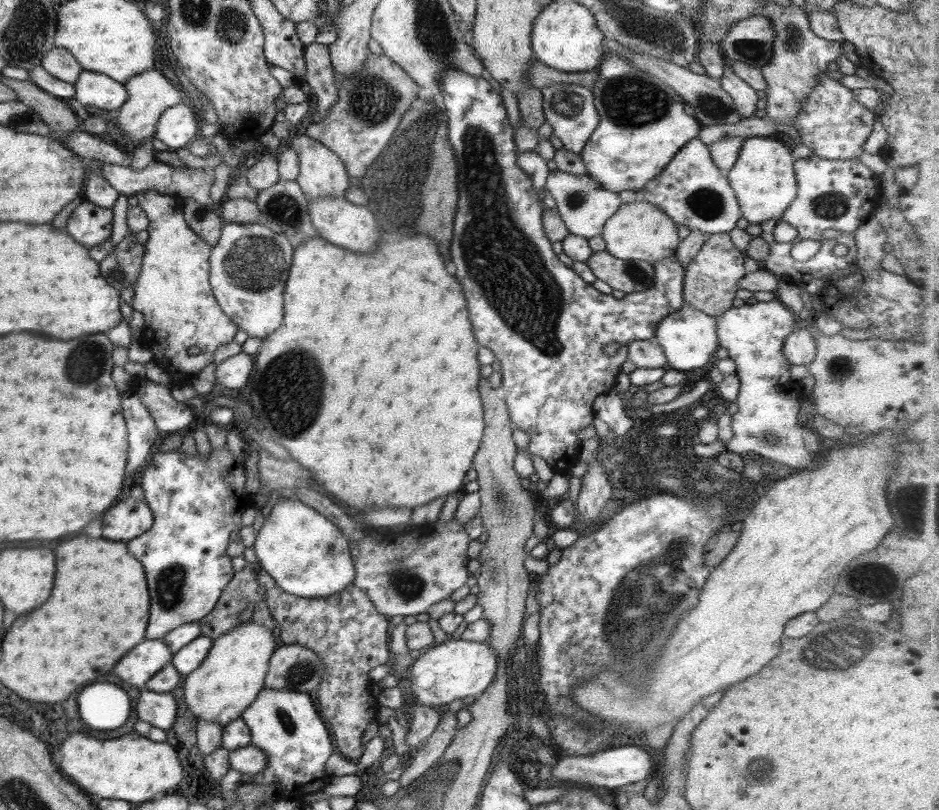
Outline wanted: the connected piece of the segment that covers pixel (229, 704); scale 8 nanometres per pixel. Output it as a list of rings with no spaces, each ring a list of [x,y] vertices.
[[[254,619],[218,636],[202,664],[185,680],[184,702],[188,710],[197,720],[216,722],[222,727],[241,718],[242,712],[254,702],[258,692],[265,688],[270,657],[277,646],[273,631],[260,626]]]

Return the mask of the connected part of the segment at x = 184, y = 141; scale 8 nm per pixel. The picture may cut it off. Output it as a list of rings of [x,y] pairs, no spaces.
[[[183,102],[167,108],[159,118],[155,138],[164,142],[169,150],[185,148],[194,137],[201,136],[198,130],[198,118],[196,117],[196,111]]]

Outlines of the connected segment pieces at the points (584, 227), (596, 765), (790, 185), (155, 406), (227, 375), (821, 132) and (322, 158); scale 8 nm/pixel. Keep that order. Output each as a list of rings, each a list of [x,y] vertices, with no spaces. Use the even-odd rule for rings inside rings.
[[[558,170],[552,171],[547,176],[545,188],[554,197],[556,201],[555,209],[568,227],[569,234],[587,239],[602,234],[606,221],[616,214],[616,211],[622,206],[622,199],[620,199],[618,193],[602,188],[586,173],[582,176],[576,176]]]
[[[620,746],[612,747],[612,750],[604,750],[586,756],[562,756],[562,760],[552,767],[550,778],[556,780],[572,780],[574,782],[586,782],[600,787],[626,788],[630,784],[640,782],[640,780],[650,779],[654,772],[652,766],[652,753],[646,751],[642,747],[636,746]]]
[[[748,137],[740,154],[728,173],[742,216],[749,224],[762,224],[766,220],[779,219],[790,202],[796,198],[797,182],[792,147],[776,138]]]
[[[148,380],[145,384],[140,381],[130,392],[140,397],[142,404],[149,408],[160,432],[187,431],[196,416],[191,406],[173,398],[172,388],[169,389],[160,383]]]
[[[242,352],[224,360],[215,371],[217,383],[227,392],[234,393],[236,388],[250,383],[254,362],[254,355]]]
[[[828,71],[822,73],[818,77],[818,85],[812,89],[812,93],[802,101],[802,109],[798,111],[796,119],[794,119],[794,127],[801,134],[802,142],[818,155],[820,158],[830,160],[841,160],[860,158],[864,152],[864,144],[870,137],[873,130],[874,122],[879,120],[879,116],[874,115],[874,111],[866,108],[858,99],[854,97],[854,93],[848,87],[844,87],[838,81],[838,75],[831,75]]]
[[[305,135],[292,136],[289,146],[298,154],[300,170],[297,182],[308,200],[318,200],[324,196],[344,196],[350,185],[349,174],[342,160],[332,150]]]

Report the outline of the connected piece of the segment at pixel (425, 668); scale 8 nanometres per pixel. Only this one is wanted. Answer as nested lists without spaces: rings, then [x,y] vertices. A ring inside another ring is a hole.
[[[447,639],[421,654],[409,669],[412,693],[418,698],[418,704],[446,709],[453,700],[474,697],[488,688],[496,678],[498,655],[486,641]]]

